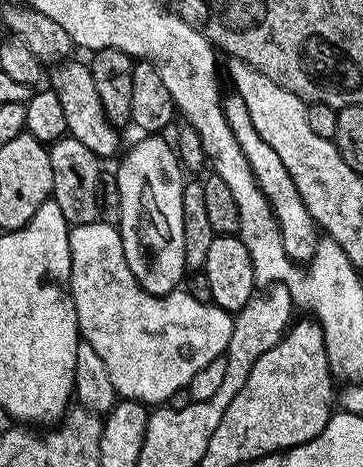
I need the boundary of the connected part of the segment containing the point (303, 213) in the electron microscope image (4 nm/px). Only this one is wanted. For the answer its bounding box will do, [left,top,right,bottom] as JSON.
[222,93,320,265]

